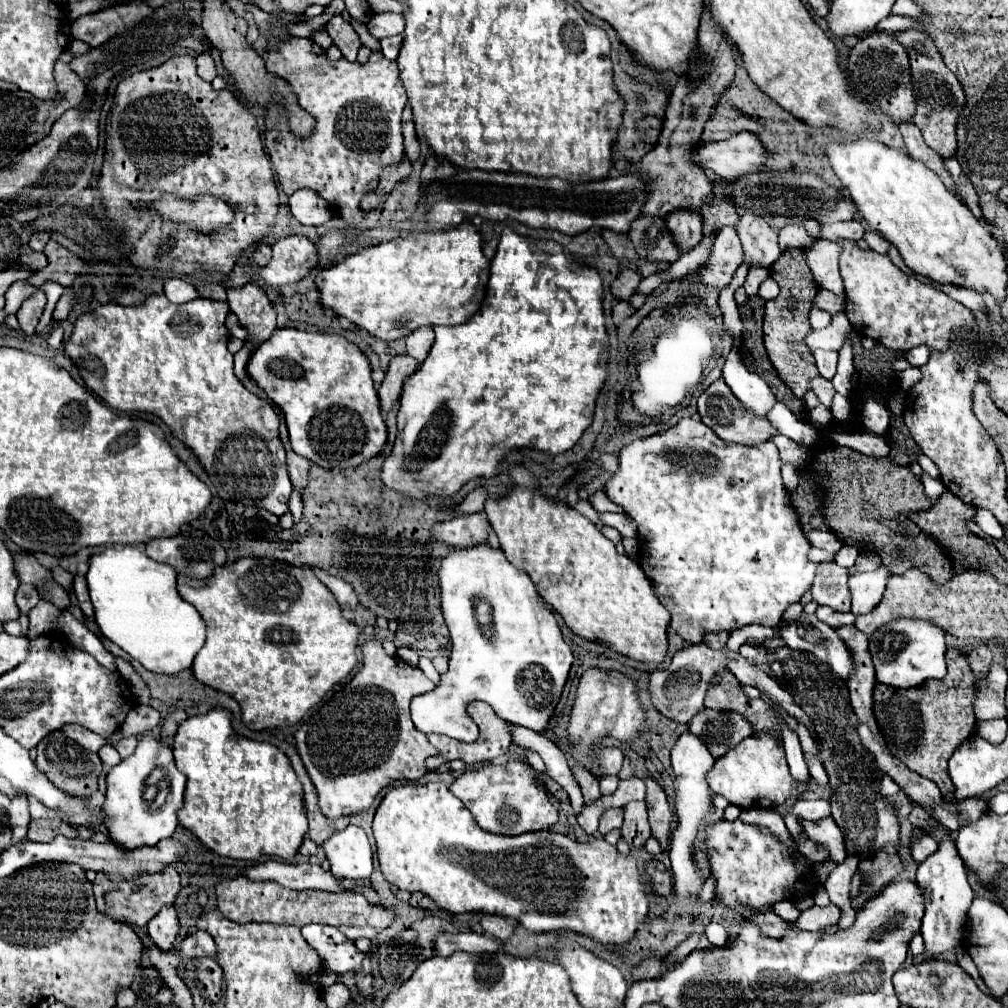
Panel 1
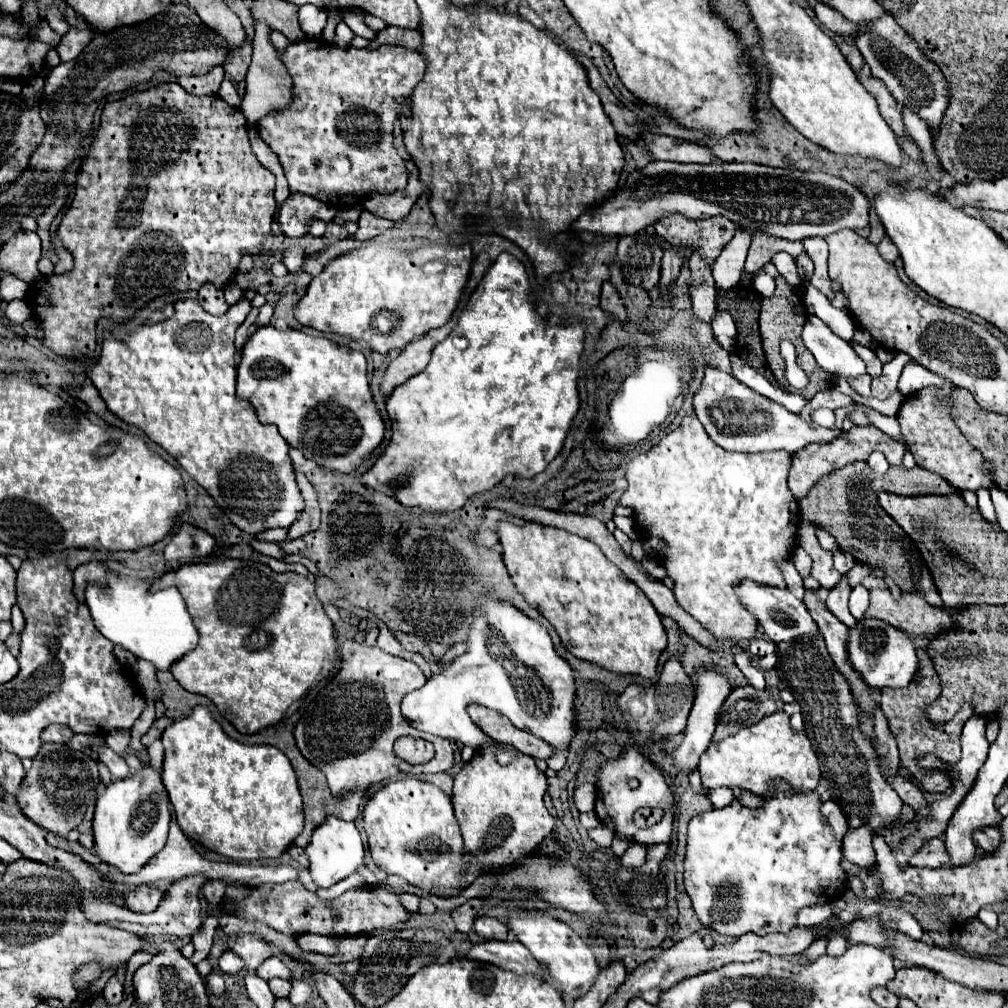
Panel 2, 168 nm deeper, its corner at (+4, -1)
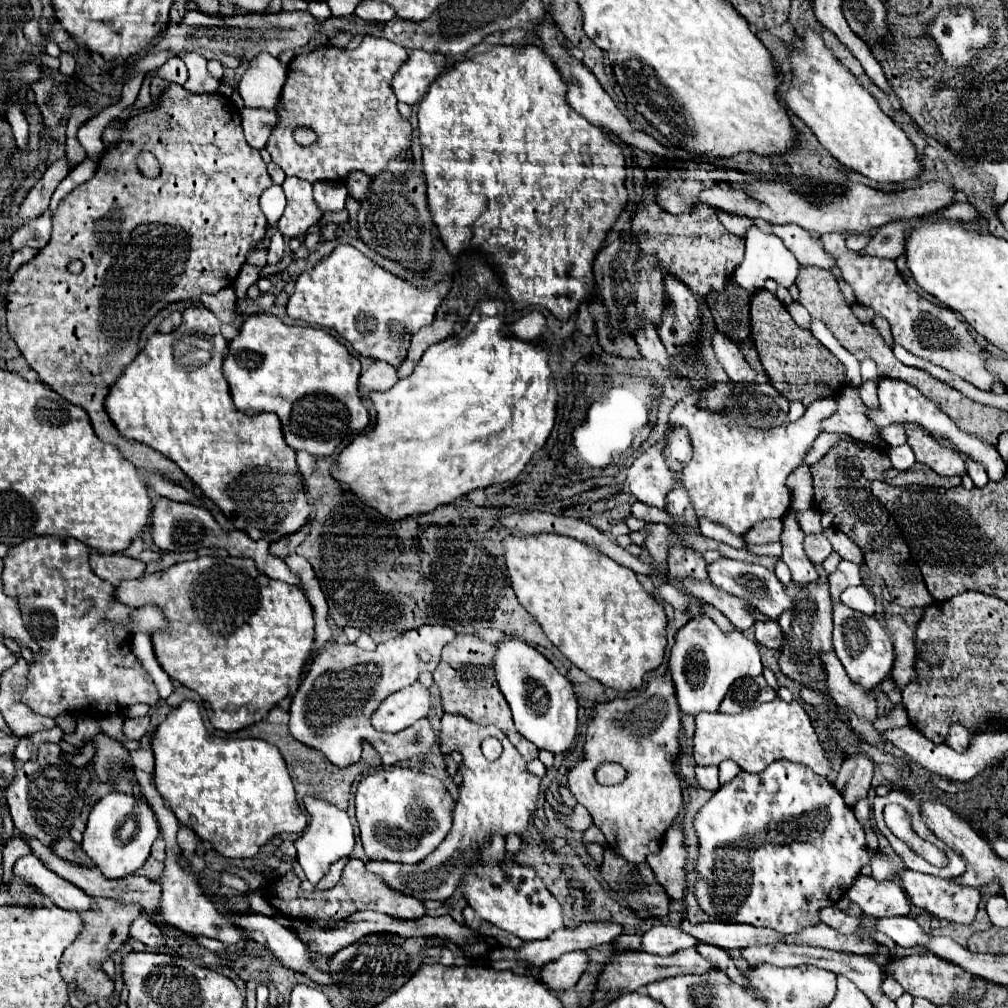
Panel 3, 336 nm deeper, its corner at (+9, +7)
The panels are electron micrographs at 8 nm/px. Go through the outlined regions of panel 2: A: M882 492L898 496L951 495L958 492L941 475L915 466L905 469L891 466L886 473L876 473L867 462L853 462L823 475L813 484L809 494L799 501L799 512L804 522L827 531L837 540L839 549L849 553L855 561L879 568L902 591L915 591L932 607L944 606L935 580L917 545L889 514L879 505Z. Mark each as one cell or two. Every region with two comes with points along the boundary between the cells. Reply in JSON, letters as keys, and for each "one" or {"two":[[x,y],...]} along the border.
{"A":"one"}

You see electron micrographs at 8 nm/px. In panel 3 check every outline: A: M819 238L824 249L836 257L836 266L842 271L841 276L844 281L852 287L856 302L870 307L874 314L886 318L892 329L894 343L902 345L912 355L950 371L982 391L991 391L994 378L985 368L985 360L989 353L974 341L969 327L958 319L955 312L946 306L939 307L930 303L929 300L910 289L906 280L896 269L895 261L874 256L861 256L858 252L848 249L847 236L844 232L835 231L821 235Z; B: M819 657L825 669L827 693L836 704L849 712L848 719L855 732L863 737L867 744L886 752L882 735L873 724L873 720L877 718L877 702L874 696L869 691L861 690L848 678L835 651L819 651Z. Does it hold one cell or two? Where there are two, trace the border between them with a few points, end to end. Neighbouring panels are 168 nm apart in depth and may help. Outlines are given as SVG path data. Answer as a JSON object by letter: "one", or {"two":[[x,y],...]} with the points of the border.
{"A":"one","B":"one"}

